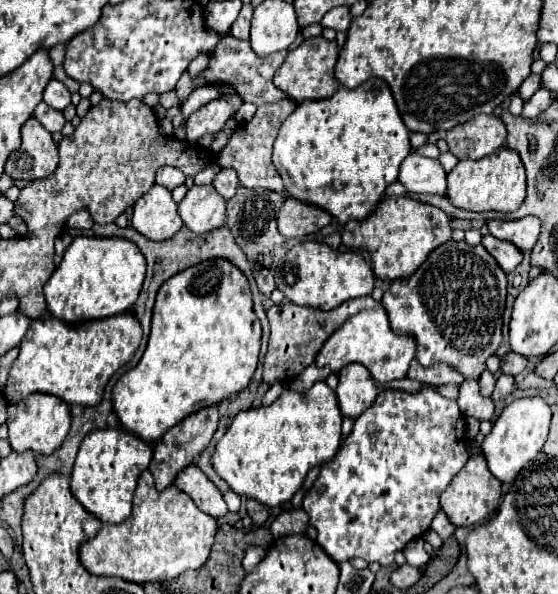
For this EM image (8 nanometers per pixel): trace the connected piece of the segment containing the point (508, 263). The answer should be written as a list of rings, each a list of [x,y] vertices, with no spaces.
[[[488,234],[482,238],[482,246],[494,256],[494,260],[500,264],[500,268],[504,272],[512,272],[522,262],[522,252],[516,246],[512,246],[510,242],[498,240]]]

